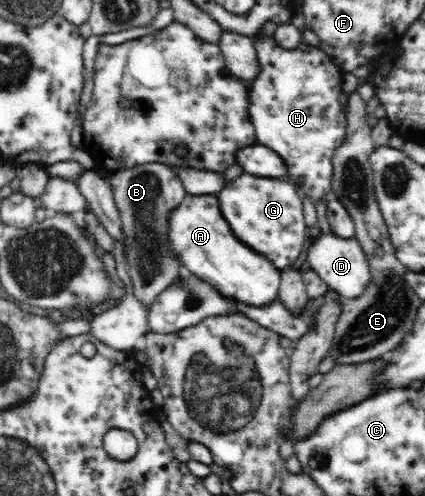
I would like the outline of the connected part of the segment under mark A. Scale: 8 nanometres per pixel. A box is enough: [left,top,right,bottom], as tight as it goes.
[167,194,281,307]

